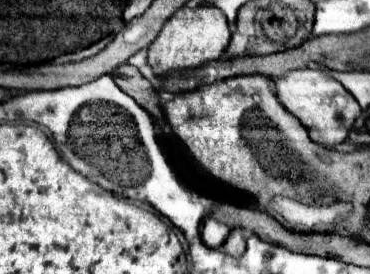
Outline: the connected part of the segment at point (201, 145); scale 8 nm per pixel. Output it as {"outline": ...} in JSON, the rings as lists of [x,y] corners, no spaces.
{"outline":[[[241,74],[241,76],[233,76],[233,78],[227,78],[227,80],[221,80],[221,82],[215,82],[215,84],[209,84],[209,86],[201,86],[199,90],[195,92],[187,92],[183,96],[177,96],[173,98],[171,102],[165,104],[165,116],[173,128],[173,132],[181,138],[181,142],[189,148],[189,152],[193,154],[193,158],[217,180],[221,180],[223,184],[239,190],[239,192],[245,192],[249,194],[261,210],[265,210],[269,216],[277,218],[281,224],[283,224],[283,218],[279,214],[275,214],[275,210],[271,210],[269,206],[269,200],[273,196],[273,178],[259,166],[259,160],[257,156],[253,154],[251,146],[245,142],[243,138],[243,122],[241,118],[245,116],[247,110],[255,108],[257,104],[261,104],[261,94],[269,94],[273,90],[273,82],[269,76],[263,76],[263,74]]]}

